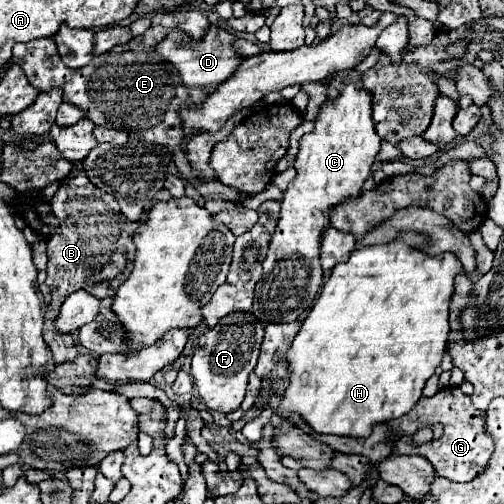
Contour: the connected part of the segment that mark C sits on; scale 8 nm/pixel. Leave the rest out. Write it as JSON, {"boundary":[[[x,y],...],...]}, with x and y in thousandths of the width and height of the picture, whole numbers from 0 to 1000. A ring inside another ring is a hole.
{"boundary":[[[688,165],[669,196],[649,196],[629,224],[625,256],[601,268],[585,312],[589,351],[573,363],[558,399],[558,431],[538,470],[522,518],[522,554],[498,621],[522,641],[577,641],[597,633],[621,605],[641,565],[633,522],[633,470],[653,446],[653,411],[716,383],[720,359],[736,347],[736,327],[752,304],[756,276],[740,248],[736,185],[704,165]]]}

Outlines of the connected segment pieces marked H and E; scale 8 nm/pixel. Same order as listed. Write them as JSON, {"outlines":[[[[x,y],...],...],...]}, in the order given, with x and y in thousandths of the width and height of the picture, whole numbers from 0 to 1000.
{"outlines":[[[[792,466],[792,474],[780,474],[776,482],[764,482],[764,486],[736,486],[736,490],[704,494],[692,506],[688,522],[669,522],[665,534],[657,534],[657,546],[653,546],[649,562],[641,565],[629,601],[621,605],[621,613],[605,629],[597,657],[585,665],[585,673],[577,681],[577,692],[565,704],[569,716],[573,716],[573,728],[577,728],[577,764],[569,768],[569,776],[562,784],[558,808],[569,812],[569,815],[593,819],[621,847],[621,855],[657,859],[657,863],[724,867],[724,863],[736,863],[736,847],[744,839],[764,839],[764,835],[776,835],[784,827],[808,823],[812,815],[819,815],[819,808],[835,792],[839,764],[863,740],[867,724],[875,720],[875,704],[887,688],[891,605],[895,605],[899,577],[903,577],[903,550],[911,542],[919,542],[919,530],[911,530],[911,518],[895,502],[887,502],[887,506],[847,506],[847,502],[831,498],[831,482],[839,482],[839,466]]],[[[359,22],[359,26],[315,26],[304,34],[304,46],[331,46],[315,54],[319,69],[276,69],[264,73],[256,85],[244,85],[236,93],[224,93],[220,101],[204,109],[188,109],[185,121],[165,137],[137,137],[109,93],[109,81],[101,73],[93,77],[69,77],[58,85],[34,85],[26,93],[26,125],[38,125],[65,173],[77,181],[97,181],[105,173],[125,177],[125,200],[145,204],[165,216],[169,232],[181,236],[188,248],[200,252],[228,252],[240,260],[252,260],[256,268],[276,272],[288,284],[308,284],[331,292],[343,312],[355,343],[399,383],[403,395],[454,395],[462,403],[482,403],[490,387],[482,379],[466,379],[466,371],[450,371],[435,363],[435,355],[399,359],[379,347],[379,327],[371,319],[367,296],[363,296],[363,240],[355,220],[375,208],[395,208],[411,196],[407,177],[375,177],[359,165],[359,153],[343,129],[331,121],[296,121],[292,101],[304,101],[308,85],[323,77],[327,65],[343,54],[363,54],[375,69],[387,77],[403,73],[415,38],[395,22]]]]}

